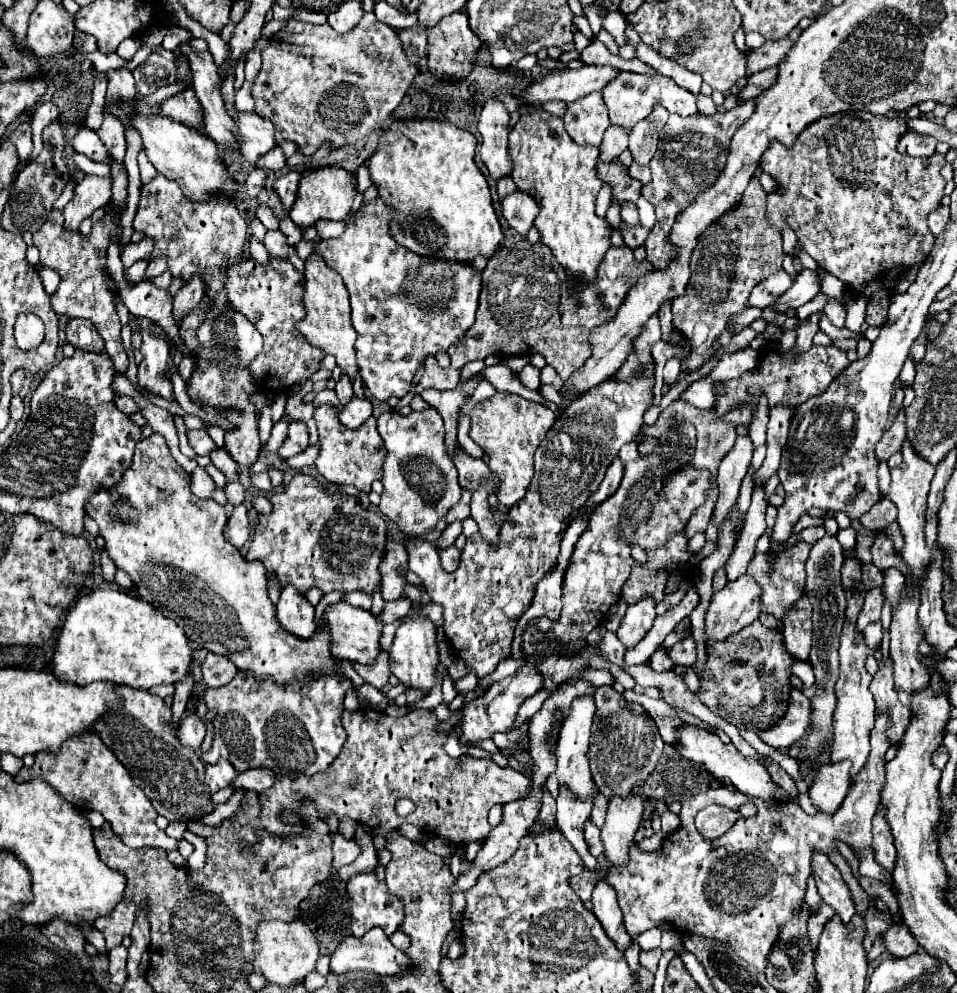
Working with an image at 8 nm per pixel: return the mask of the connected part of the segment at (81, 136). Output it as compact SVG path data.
M82 127L82 129L76 133L76 137L72 139L72 149L74 149L76 153L86 155L86 157L92 159L92 161L108 163L108 159L110 159L110 153L108 153L108 149L104 147L104 143L100 141L98 133L92 131L92 129L86 129L86 127Z

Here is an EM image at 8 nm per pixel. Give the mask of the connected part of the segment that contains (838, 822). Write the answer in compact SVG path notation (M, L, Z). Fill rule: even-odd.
M886 713L876 717L876 725L870 735L872 751L868 755L866 765L862 771L856 775L850 793L846 795L844 803L834 815L826 813L816 813L814 817L806 815L798 803L788 801L790 797L786 793L780 795L780 805L772 809L766 801L756 799L758 813L752 819L738 819L722 837L718 839L706 839L698 833L694 827L694 815L700 811L700 807L708 805L726 805L730 809L738 809L742 803L748 801L746 795L742 795L736 789L726 789L726 787L716 787L716 789L706 789L682 803L680 811L680 829L672 833L670 837L664 839L662 847L654 853L642 851L638 845L630 847L630 861L626 867L612 867L606 873L606 883L616 891L618 895L618 905L622 909L622 923L628 931L628 935L634 939L642 931L648 931L652 927L658 927L662 921L666 921L670 927L678 931L694 931L698 935L710 935L710 939L718 939L726 943L732 951L738 951L742 959L748 963L754 963L758 971L766 969L766 951L774 945L774 939L778 939L778 927L794 915L794 907L804 899L806 895L806 879L810 875L810 863L814 853L828 853L836 849L838 841L844 841L852 847L859 859L859 875L876 879L884 885L888 885L894 891L892 883L892 873L888 873L884 867L880 867L874 861L872 853L872 817L878 809L880 803L880 791L884 787L884 775L886 775L886 765L884 765L884 753L888 749L888 737L886 737Z

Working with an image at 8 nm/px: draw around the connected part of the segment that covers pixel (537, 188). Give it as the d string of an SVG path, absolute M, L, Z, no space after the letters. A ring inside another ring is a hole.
M542 109L522 113L510 131L510 159L514 161L514 183L522 193L534 197L540 207L534 227L540 231L558 263L582 281L594 281L596 267L610 249L612 229L594 213L594 201L602 187L596 177L598 147L578 145L566 135L562 117L544 113Z

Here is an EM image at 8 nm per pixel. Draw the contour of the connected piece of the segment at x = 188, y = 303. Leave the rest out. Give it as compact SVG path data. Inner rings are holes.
M194 275L192 279L188 279L188 283L176 293L174 297L174 319L182 319L184 315L190 313L190 309L194 309L202 297L204 297L204 281L200 275Z

